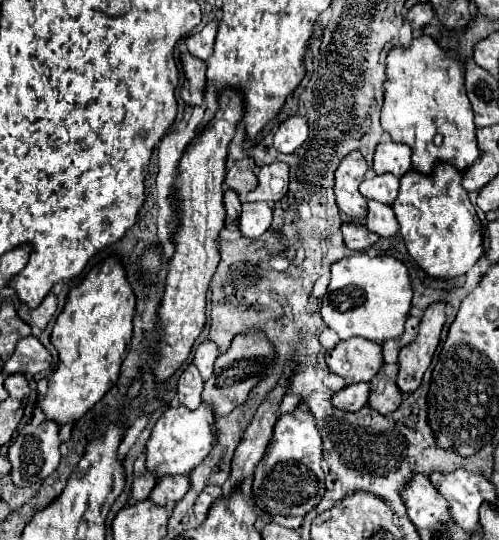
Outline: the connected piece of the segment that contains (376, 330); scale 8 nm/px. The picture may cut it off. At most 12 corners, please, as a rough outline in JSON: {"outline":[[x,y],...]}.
{"outline":[[387,255],[331,267],[321,317],[339,339],[401,337],[409,273]]}

